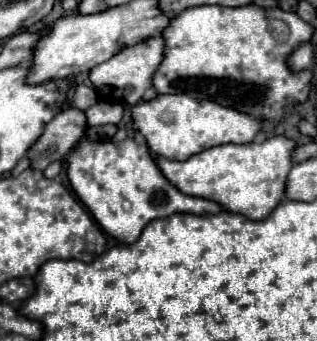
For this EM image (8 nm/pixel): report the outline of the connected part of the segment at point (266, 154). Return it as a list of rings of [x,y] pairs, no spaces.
[[[273,137],[263,143],[247,145],[217,145],[191,155],[185,161],[171,161],[165,157],[155,157],[161,173],[175,185],[181,193],[217,201],[223,209],[231,213],[241,213],[249,219],[265,219],[281,201],[285,191],[285,179],[293,167],[291,151],[295,141],[287,137]]]

